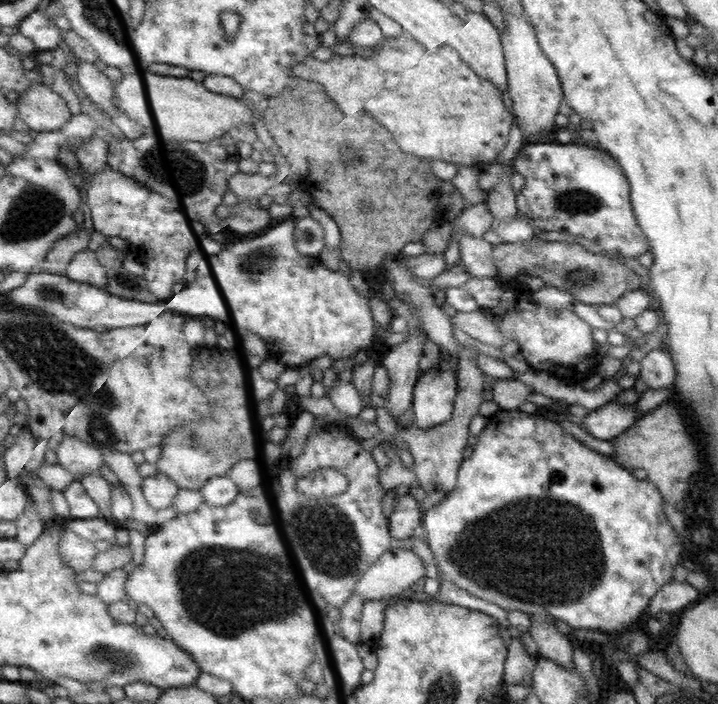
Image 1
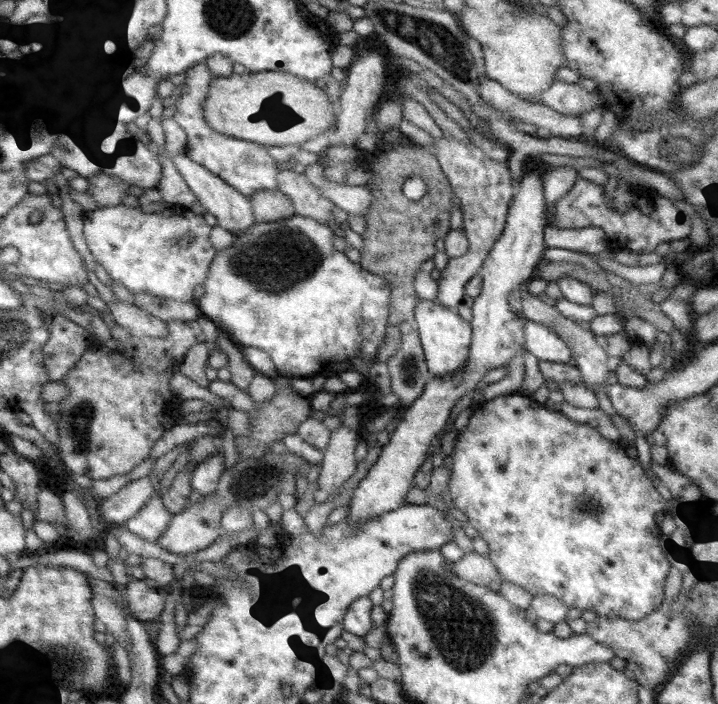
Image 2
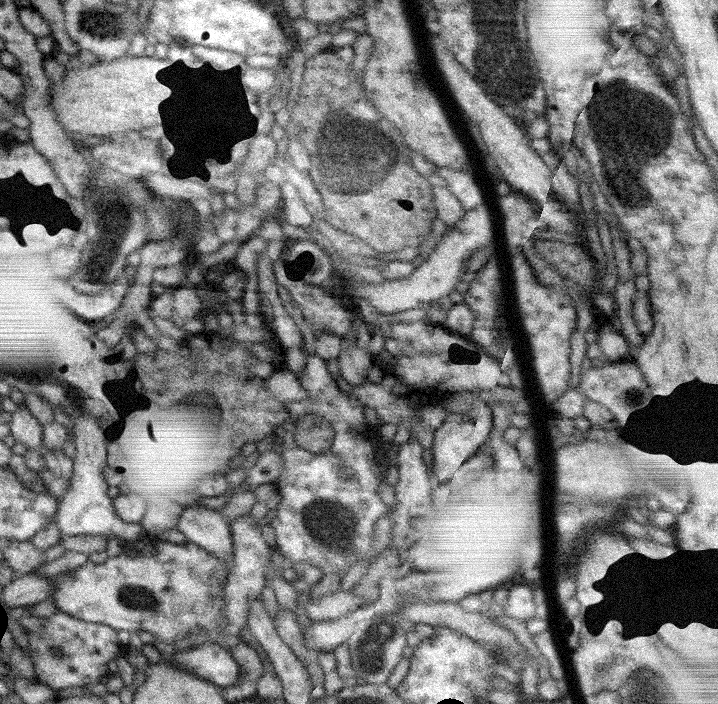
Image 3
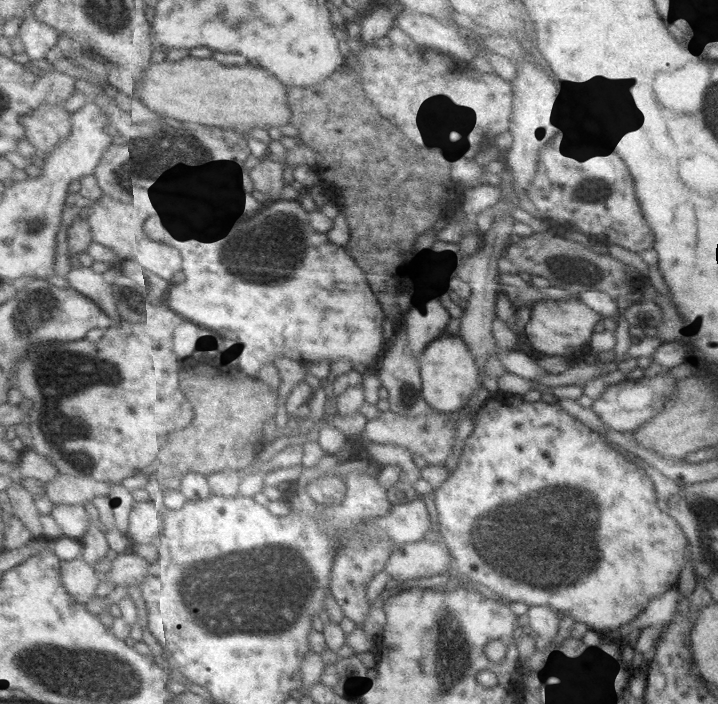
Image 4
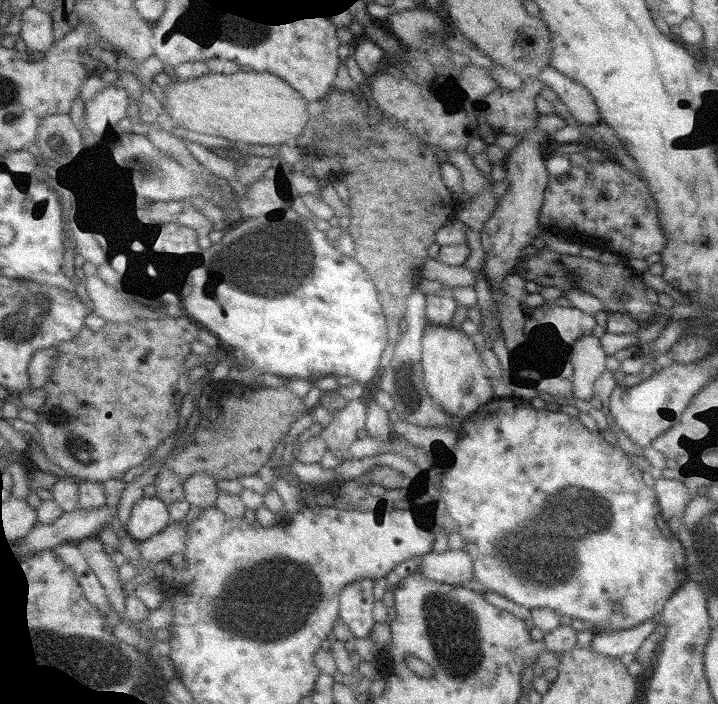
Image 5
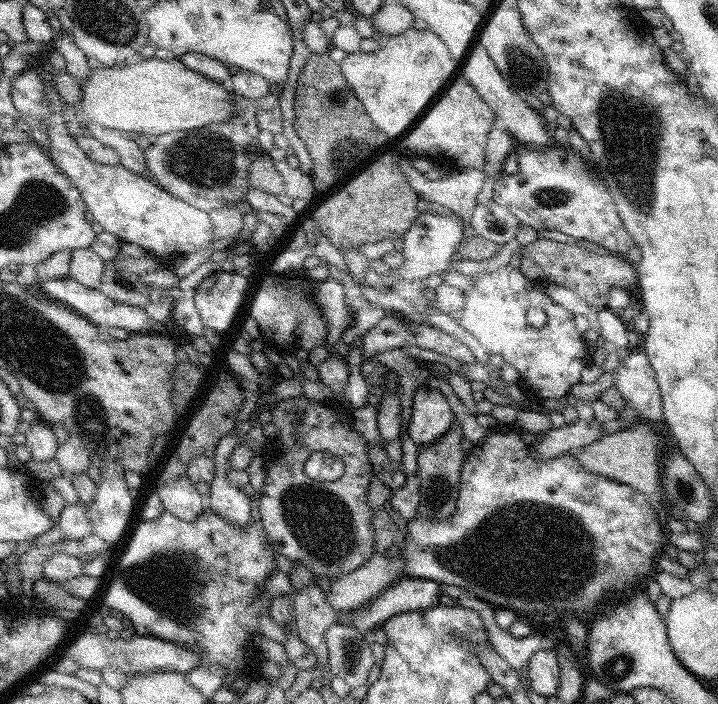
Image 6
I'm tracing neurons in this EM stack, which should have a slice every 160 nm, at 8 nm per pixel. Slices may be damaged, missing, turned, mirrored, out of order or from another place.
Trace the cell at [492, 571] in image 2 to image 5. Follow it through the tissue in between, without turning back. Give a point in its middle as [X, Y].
[452, 567]

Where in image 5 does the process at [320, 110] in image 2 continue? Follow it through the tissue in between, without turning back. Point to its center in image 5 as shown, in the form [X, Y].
[248, 109]

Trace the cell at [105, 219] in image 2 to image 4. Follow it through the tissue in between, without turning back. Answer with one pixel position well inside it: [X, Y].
[121, 227]

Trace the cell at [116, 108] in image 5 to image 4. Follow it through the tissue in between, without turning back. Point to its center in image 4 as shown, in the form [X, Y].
[29, 214]

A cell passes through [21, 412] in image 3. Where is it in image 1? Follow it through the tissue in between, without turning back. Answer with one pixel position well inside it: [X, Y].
[19, 458]

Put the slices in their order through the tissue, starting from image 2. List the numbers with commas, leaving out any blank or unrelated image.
2, 5, 4, 1, 6, 3

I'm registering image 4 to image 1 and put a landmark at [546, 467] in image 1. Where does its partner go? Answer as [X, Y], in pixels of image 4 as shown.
[547, 461]

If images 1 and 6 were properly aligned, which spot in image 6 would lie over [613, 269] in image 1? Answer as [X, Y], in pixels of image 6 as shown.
[603, 268]

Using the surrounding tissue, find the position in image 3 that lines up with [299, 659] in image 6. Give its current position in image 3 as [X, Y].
[311, 671]

